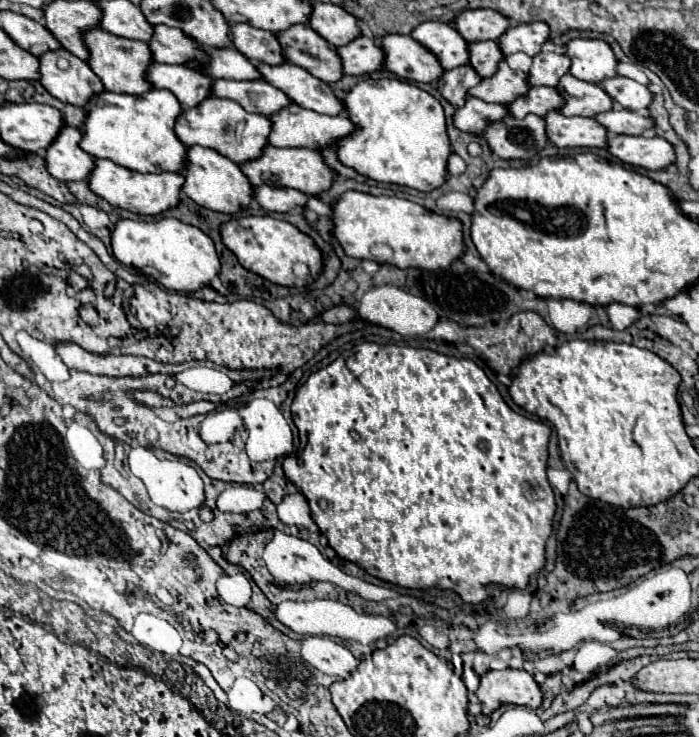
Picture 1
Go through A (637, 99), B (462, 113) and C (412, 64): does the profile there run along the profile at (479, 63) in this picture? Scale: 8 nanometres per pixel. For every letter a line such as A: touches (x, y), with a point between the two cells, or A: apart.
A: apart
B: apart
C: apart

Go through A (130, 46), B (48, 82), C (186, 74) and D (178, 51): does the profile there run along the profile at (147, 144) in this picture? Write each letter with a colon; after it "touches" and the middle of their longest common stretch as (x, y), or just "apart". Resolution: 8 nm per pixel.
A: touches (128, 93)
B: touches (92, 95)
C: touches (171, 93)
D: apart

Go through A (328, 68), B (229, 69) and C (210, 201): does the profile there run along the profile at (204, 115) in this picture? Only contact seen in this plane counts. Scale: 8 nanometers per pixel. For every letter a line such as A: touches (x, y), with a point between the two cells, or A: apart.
A: apart
B: apart
C: touches (217, 151)

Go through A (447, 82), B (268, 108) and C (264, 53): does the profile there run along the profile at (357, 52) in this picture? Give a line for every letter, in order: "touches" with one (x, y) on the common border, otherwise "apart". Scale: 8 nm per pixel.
A: apart
B: apart
C: apart

